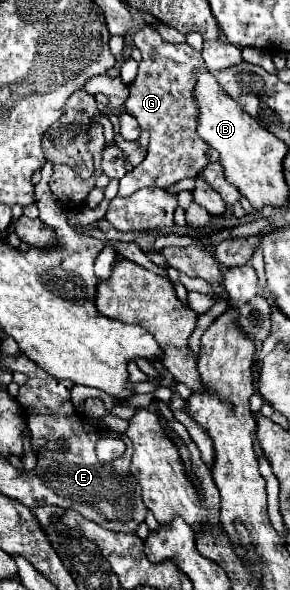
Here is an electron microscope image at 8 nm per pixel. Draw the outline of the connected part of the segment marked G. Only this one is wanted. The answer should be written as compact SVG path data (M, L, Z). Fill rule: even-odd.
M149 25L137 29L137 35L133 37L133 41L141 49L143 59L139 63L139 73L135 81L129 85L131 95L125 107L139 121L141 129L147 129L151 133L151 139L149 139L149 147L147 147L149 153L145 161L119 181L119 197L129 197L131 193L143 187L169 189L171 185L175 185L185 177L197 177L197 173L205 165L219 160L218 152L213 151L197 135L199 109L193 95L195 83L197 83L195 71L207 69L201 53L187 43L183 45L165 43L161 35ZM151 177L161 177L161 179L151 179Z

